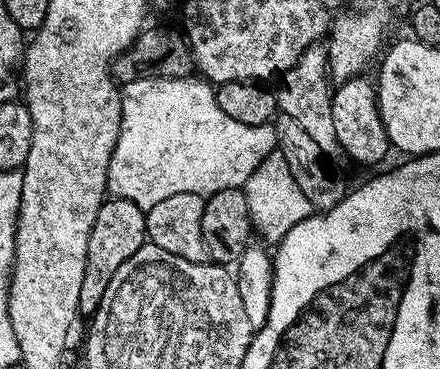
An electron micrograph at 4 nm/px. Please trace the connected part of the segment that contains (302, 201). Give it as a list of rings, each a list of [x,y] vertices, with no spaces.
[[[278,148],[273,150],[270,156],[254,170],[242,189],[246,196],[247,207],[250,209],[252,227],[258,236],[260,234],[270,243],[266,243],[270,246],[279,245],[295,224],[308,218],[314,212],[310,200],[306,198],[306,194],[302,192],[302,188],[294,179],[285,154]]]

